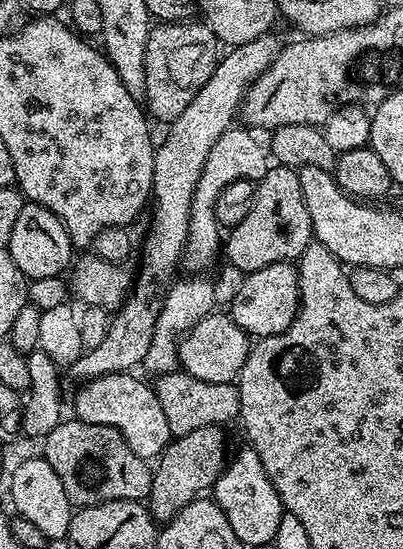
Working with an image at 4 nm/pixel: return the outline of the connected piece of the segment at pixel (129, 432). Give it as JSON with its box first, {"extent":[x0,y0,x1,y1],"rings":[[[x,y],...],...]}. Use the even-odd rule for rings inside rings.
{"extent":[73,372,173,462],"rings":[[[132,372],[108,373],[102,377],[94,377],[77,393],[73,401],[76,420],[83,423],[95,423],[103,427],[117,429],[123,439],[143,460],[152,462],[161,456],[169,445],[173,432],[167,427],[167,419],[163,415],[163,407],[159,404],[157,390]]]}

